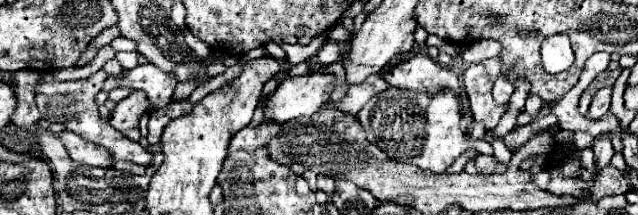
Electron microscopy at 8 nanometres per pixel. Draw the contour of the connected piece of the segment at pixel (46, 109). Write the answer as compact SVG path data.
M98 71L88 79L60 83L50 73L42 75L42 81L38 83L38 89L36 89L36 105L40 109L40 115L50 123L62 123L68 131L78 133L80 137L92 141L94 145L100 145L100 147L108 149L112 153L114 161L132 161L132 163L138 163L138 165L146 167L152 161L152 155L140 143L134 143L134 141L126 139L120 131L112 129L112 125L106 119L102 119L100 113L98 113L94 97L102 89L102 81L106 77L108 77L106 71Z

